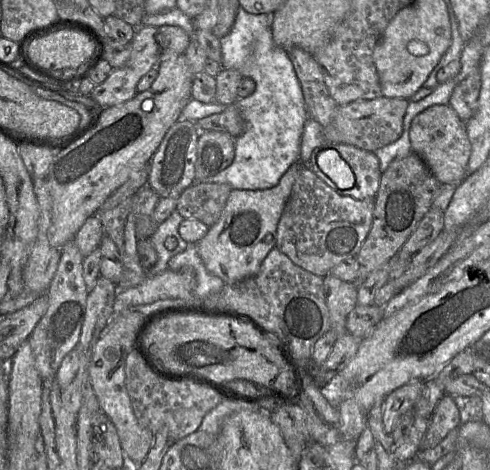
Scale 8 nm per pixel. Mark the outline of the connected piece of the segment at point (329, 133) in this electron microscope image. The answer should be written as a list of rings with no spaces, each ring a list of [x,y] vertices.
[[[380,96],[370,100],[357,100],[337,106],[330,123],[323,127],[326,142],[345,143],[366,151],[378,150],[395,142],[403,132],[403,119],[409,100]]]

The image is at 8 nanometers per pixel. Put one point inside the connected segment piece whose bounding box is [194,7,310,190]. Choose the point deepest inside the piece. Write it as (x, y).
(275, 114)

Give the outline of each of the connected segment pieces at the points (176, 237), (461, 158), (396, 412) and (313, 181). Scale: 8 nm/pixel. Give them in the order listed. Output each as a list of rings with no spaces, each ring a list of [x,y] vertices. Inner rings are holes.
[[[174,210],[150,236],[157,252],[157,261],[148,271],[148,276],[160,274],[168,269],[169,260],[186,249],[188,243],[180,236],[178,231],[183,219],[180,213]]]
[[[437,104],[416,115],[409,130],[411,149],[426,164],[441,184],[460,184],[467,176],[471,145],[466,125],[447,104]]]
[[[425,380],[411,381],[389,393],[383,400],[383,426],[390,434],[398,417],[412,411],[421,395]]]
[[[301,166],[290,197],[277,225],[275,247],[297,266],[320,277],[327,276],[341,261],[355,257],[366,239],[373,221],[374,199],[357,200],[342,196],[329,187],[307,166]]]

